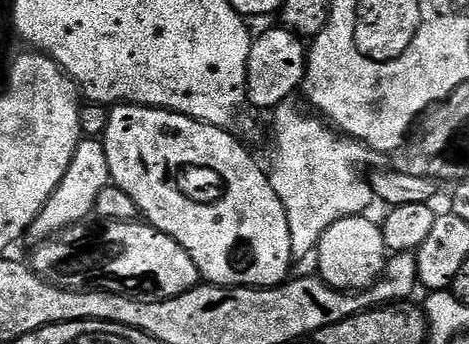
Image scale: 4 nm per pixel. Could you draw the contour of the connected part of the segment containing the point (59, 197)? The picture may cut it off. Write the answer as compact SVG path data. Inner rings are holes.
M82 140L76 147L76 155L72 155L72 163L68 171L64 171L64 179L60 179L60 187L52 191L48 203L44 203L40 215L36 215L28 234L29 240L34 240L34 243L48 241L66 229L71 229L73 225L83 224L89 218L86 216L94 213L96 199L100 199L100 193L111 184L108 155L104 151L101 140Z

